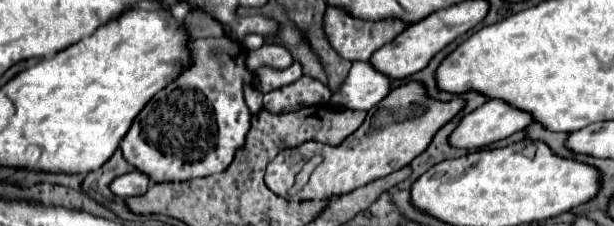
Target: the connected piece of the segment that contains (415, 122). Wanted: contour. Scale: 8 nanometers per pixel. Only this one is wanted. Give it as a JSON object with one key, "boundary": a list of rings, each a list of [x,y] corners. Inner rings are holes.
{"boundary":[[[409,81],[405,85],[399,85],[385,99],[381,99],[375,107],[367,111],[367,119],[363,121],[363,125],[353,135],[349,135],[343,143],[329,147],[323,143],[307,141],[303,145],[283,149],[275,157],[275,161],[271,161],[271,165],[267,167],[265,173],[267,187],[273,189],[277,195],[285,197],[285,193],[289,193],[289,181],[293,183],[295,179],[295,171],[301,171],[315,157],[317,163],[311,171],[311,177],[307,185],[301,191],[297,191],[297,197],[315,199],[327,195],[339,197],[343,193],[349,193],[351,189],[367,185],[369,181],[385,177],[411,163],[419,153],[423,153],[429,147],[433,135],[445,123],[449,123],[463,107],[465,107],[465,99],[457,95],[451,101],[437,101],[429,97],[421,81]]]}

